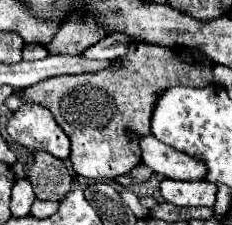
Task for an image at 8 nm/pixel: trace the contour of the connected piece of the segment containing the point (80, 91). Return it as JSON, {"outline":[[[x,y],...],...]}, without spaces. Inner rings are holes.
{"outline":[[[135,44],[129,54],[123,60],[121,68],[115,70],[101,70],[95,74],[79,74],[79,76],[65,76],[59,78],[59,82],[39,82],[35,86],[25,88],[25,98],[31,102],[39,102],[47,106],[57,124],[65,130],[65,134],[71,140],[71,162],[79,176],[85,176],[89,180],[105,180],[105,178],[117,178],[121,174],[127,174],[131,168],[135,168],[139,158],[139,146],[133,142],[127,142],[127,130],[135,130],[137,134],[149,134],[149,120],[155,96],[169,88],[169,86],[193,86],[203,88],[213,84],[213,70],[203,66],[191,66],[185,62],[179,62],[171,56],[169,48],[161,48],[157,44]]]}

